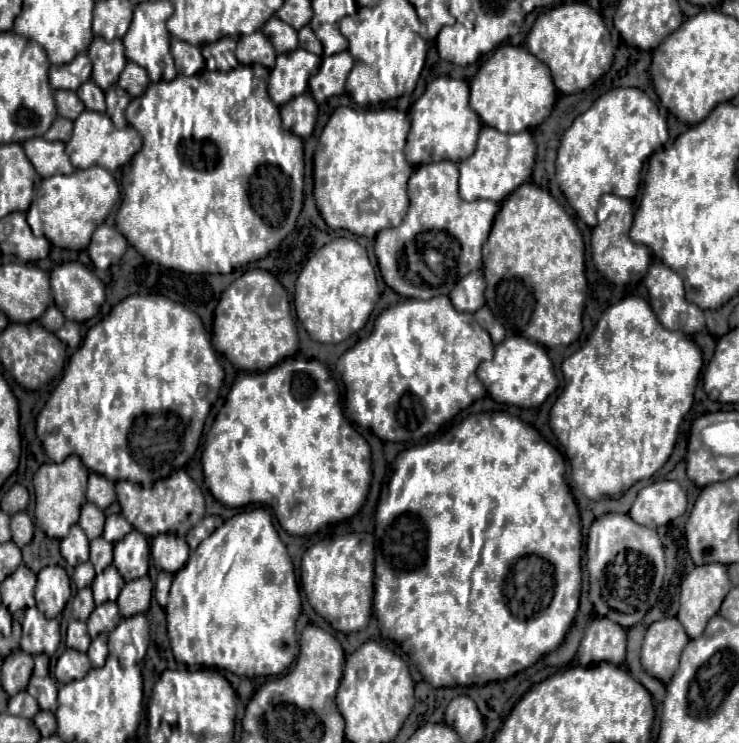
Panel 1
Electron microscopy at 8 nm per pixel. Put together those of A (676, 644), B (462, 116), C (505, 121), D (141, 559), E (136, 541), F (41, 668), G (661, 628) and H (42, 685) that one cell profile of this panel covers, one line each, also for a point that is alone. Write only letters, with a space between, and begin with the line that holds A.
A G
B
C
D E
F
H

